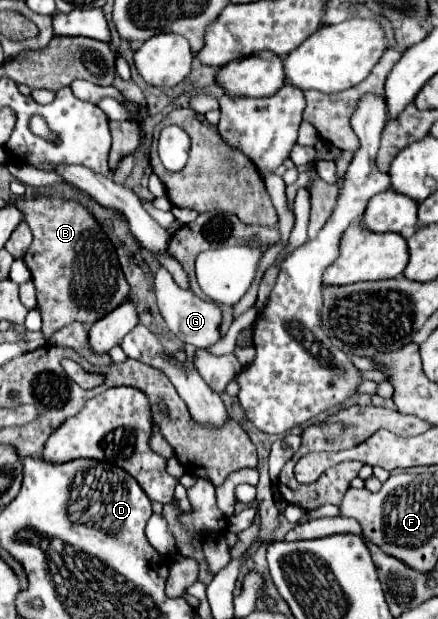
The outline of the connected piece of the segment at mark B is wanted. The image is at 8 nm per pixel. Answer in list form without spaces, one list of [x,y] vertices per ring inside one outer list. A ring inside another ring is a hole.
[[[19,198],[17,208],[23,212],[25,222],[29,224],[33,232],[33,242],[25,254],[25,264],[31,270],[33,284],[37,288],[37,300],[39,310],[43,316],[43,338],[45,342],[51,342],[51,336],[61,330],[63,326],[71,322],[81,324],[95,324],[109,312],[113,312],[119,304],[123,304],[129,296],[129,284],[125,282],[125,276],[121,272],[115,248],[111,240],[105,236],[103,228],[95,222],[92,214],[87,212],[79,202],[61,200],[61,198]]]

